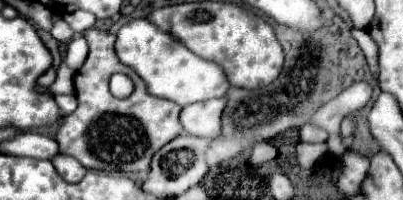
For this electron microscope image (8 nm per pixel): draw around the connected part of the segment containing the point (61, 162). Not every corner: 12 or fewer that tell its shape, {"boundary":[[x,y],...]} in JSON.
{"boundary":[[72,157],[52,159],[56,171],[68,181],[78,183],[88,171]]}

